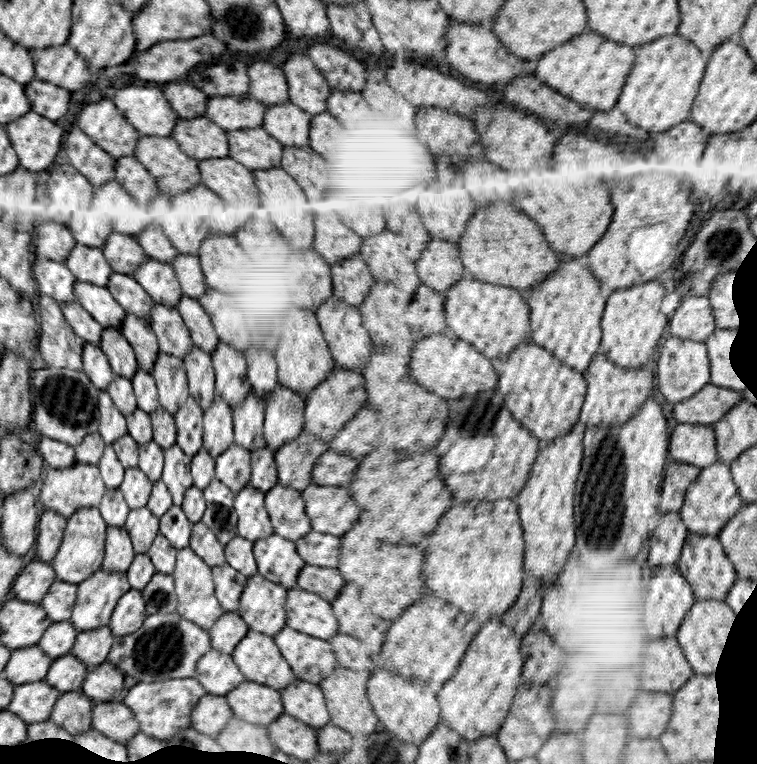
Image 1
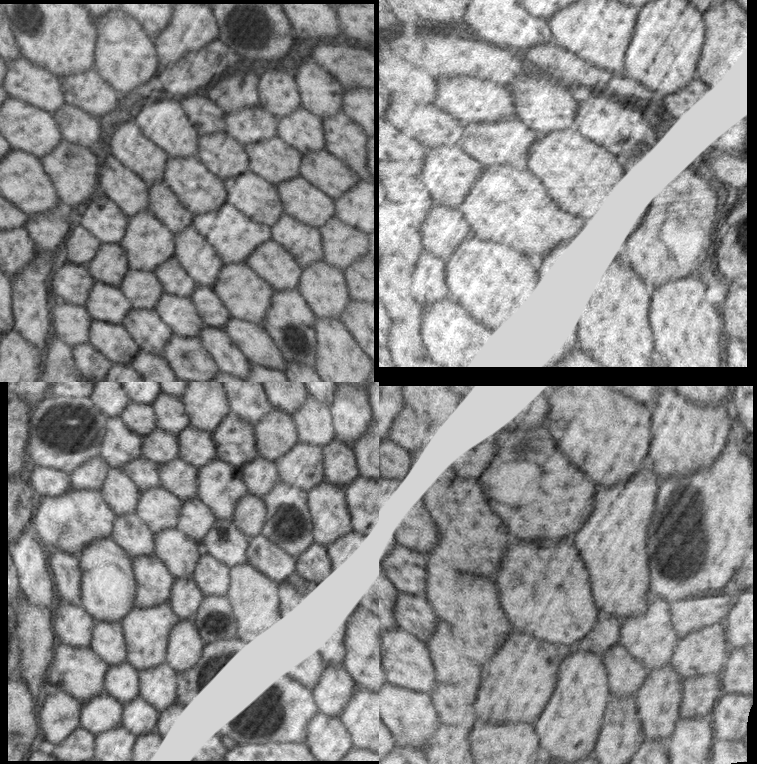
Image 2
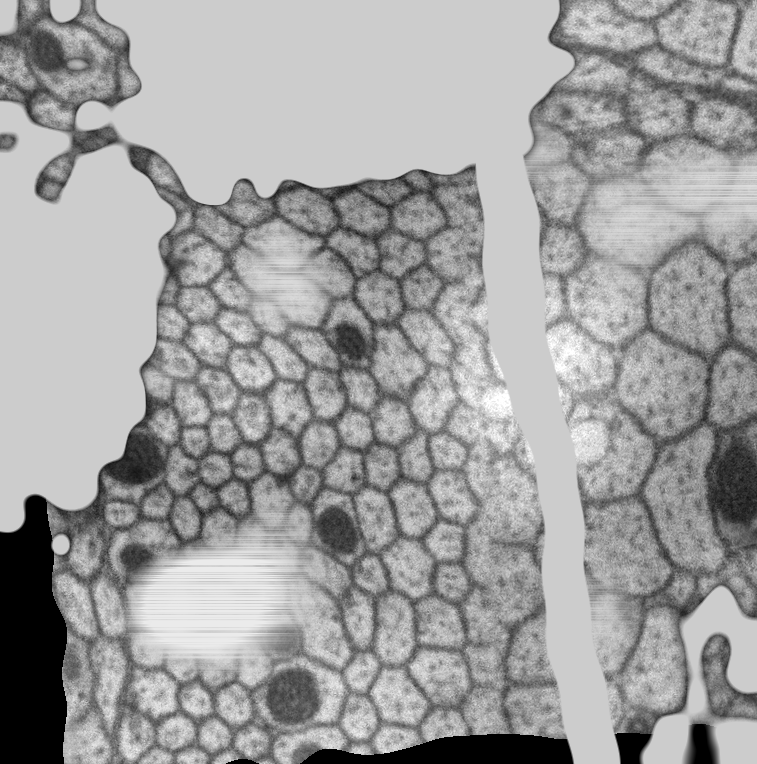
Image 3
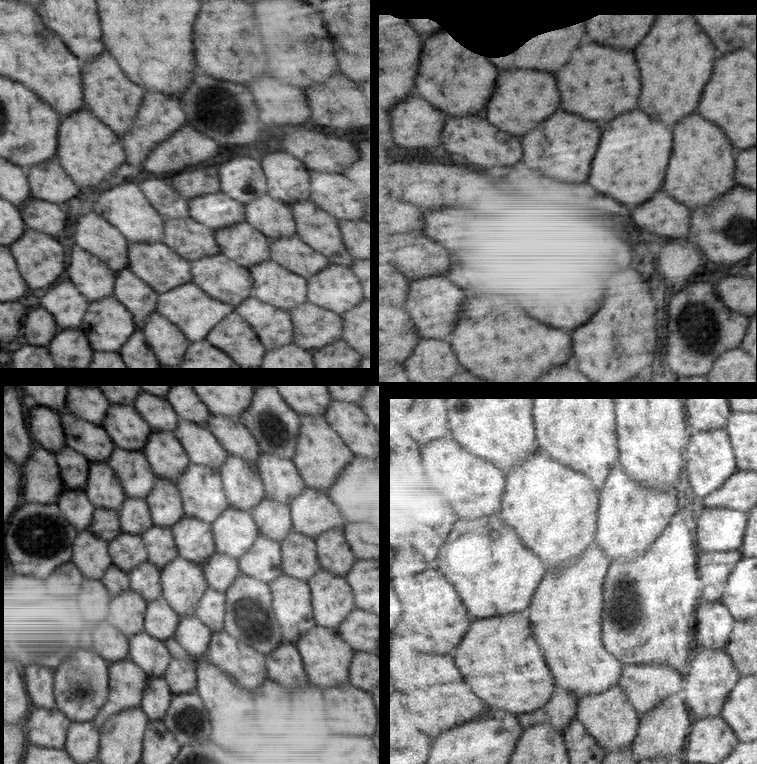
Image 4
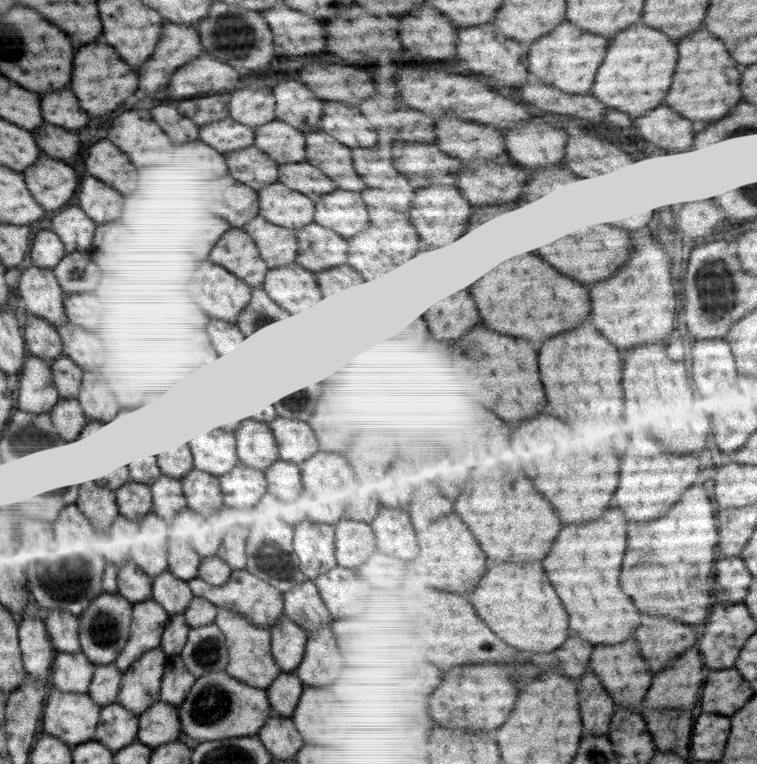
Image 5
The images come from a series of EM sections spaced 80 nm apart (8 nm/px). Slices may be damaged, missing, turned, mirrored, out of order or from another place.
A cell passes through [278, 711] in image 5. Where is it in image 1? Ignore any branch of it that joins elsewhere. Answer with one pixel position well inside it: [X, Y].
[224, 636]

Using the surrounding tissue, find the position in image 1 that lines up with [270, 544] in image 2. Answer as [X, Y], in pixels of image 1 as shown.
[207, 535]

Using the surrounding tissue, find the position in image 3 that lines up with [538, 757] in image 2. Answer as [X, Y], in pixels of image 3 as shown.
[624, 704]

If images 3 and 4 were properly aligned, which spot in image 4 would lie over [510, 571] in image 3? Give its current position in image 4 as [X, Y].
[430, 674]

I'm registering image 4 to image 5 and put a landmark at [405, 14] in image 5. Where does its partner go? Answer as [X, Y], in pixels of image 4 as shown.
[400, 114]

